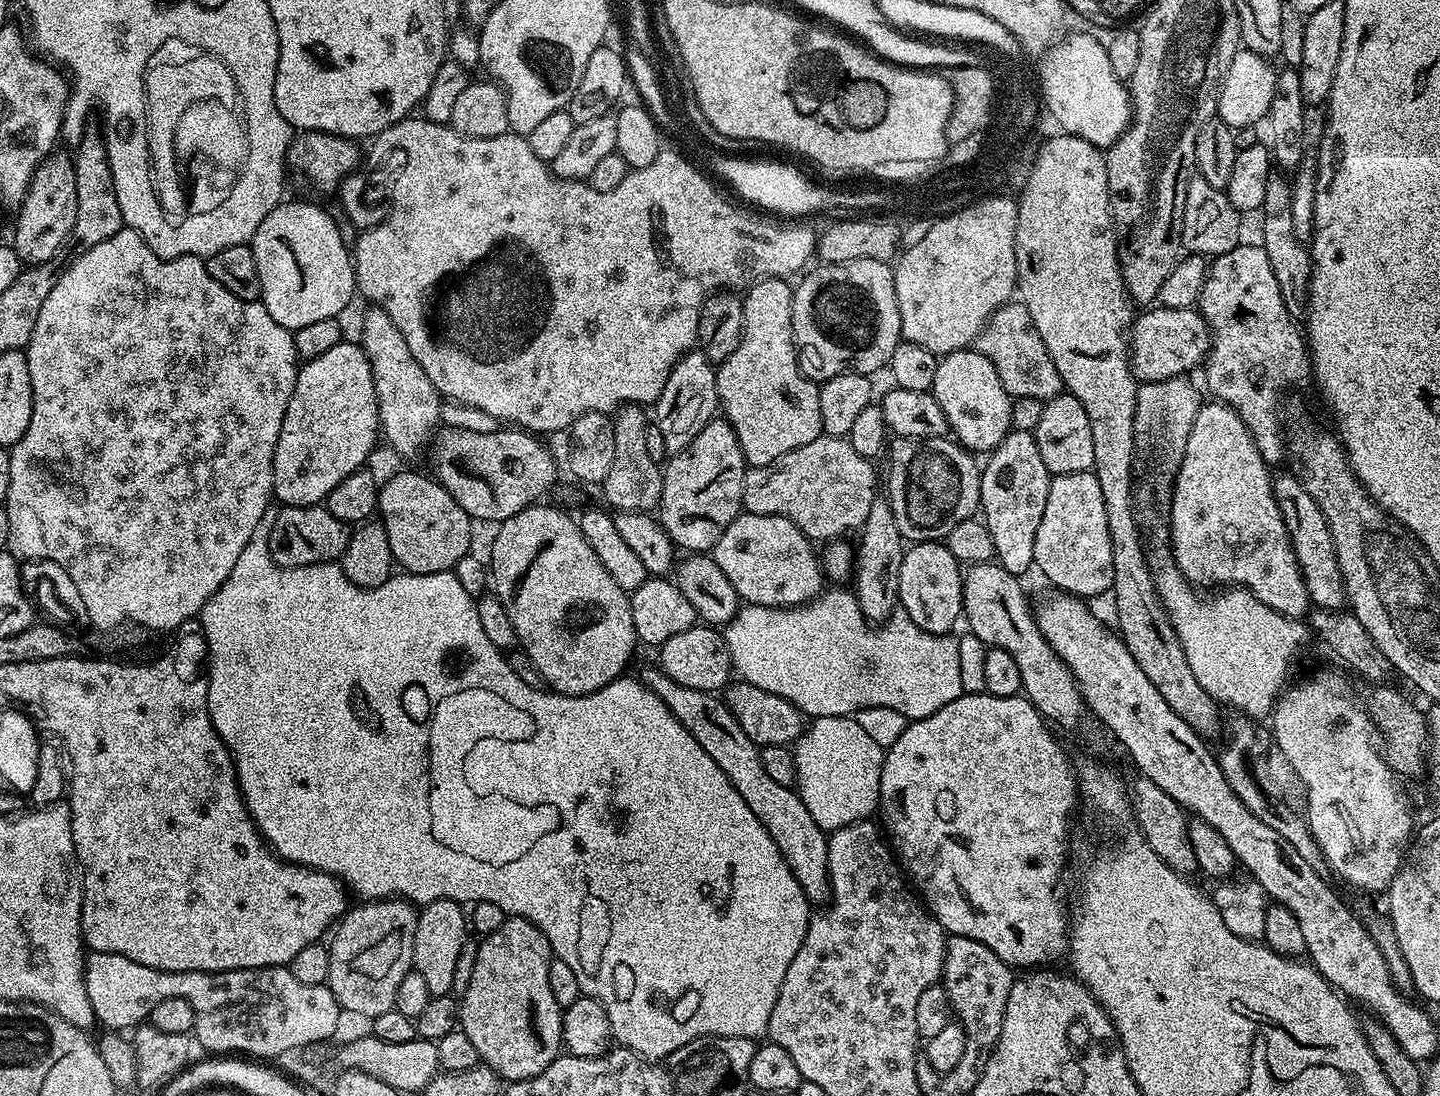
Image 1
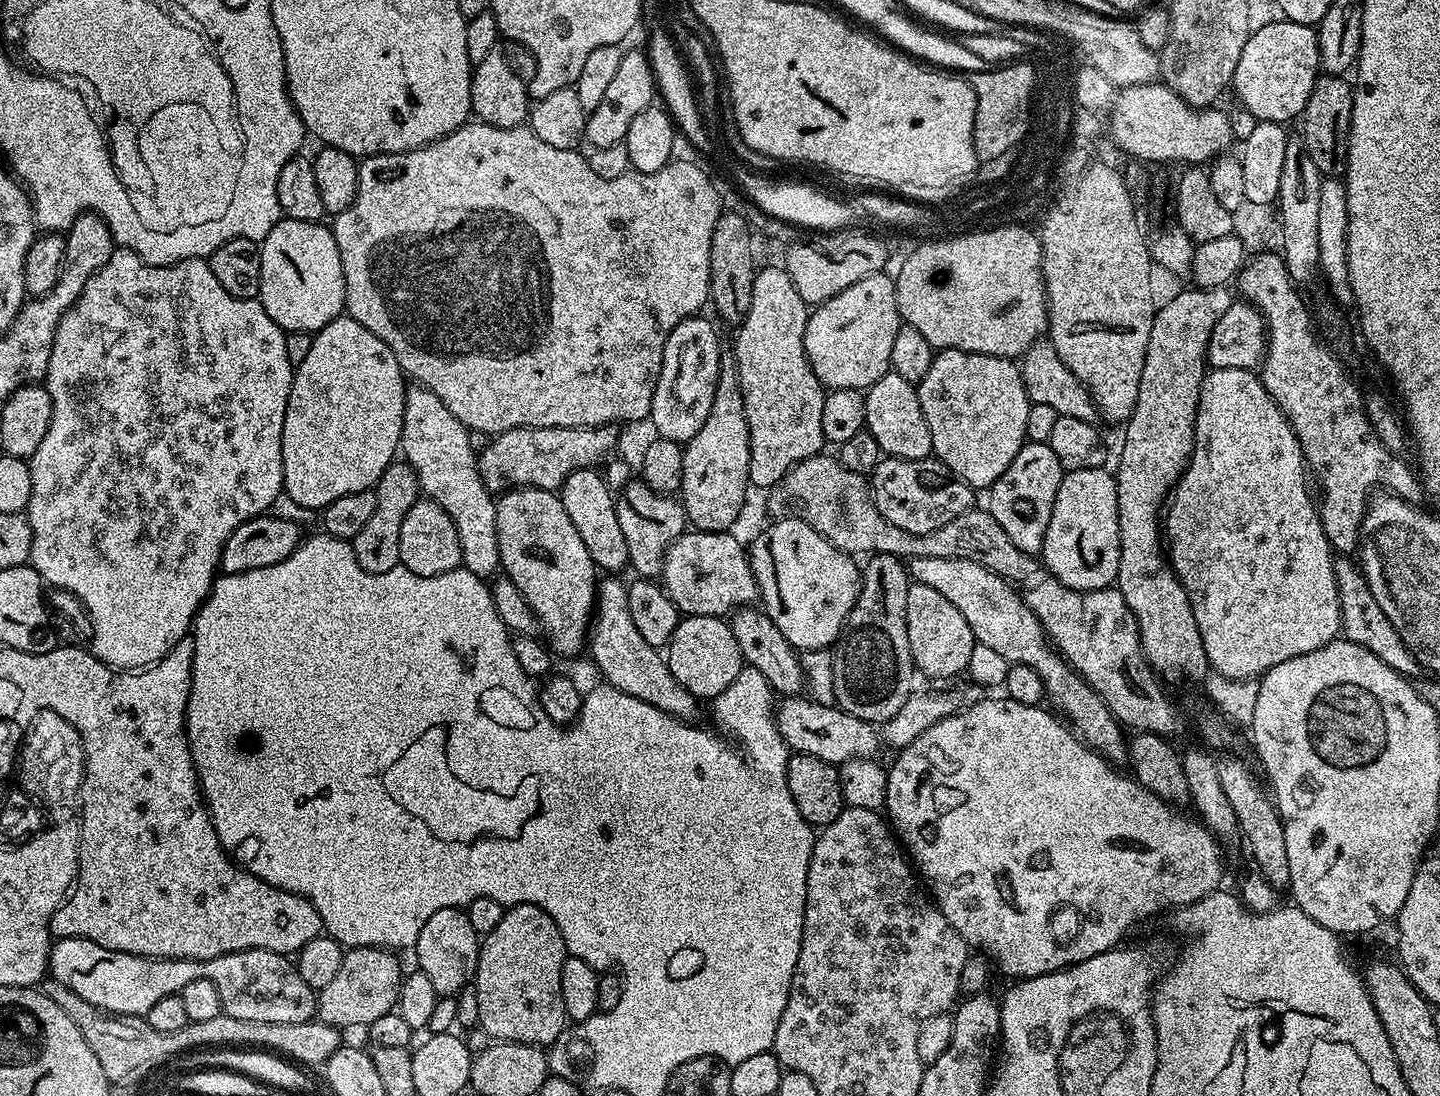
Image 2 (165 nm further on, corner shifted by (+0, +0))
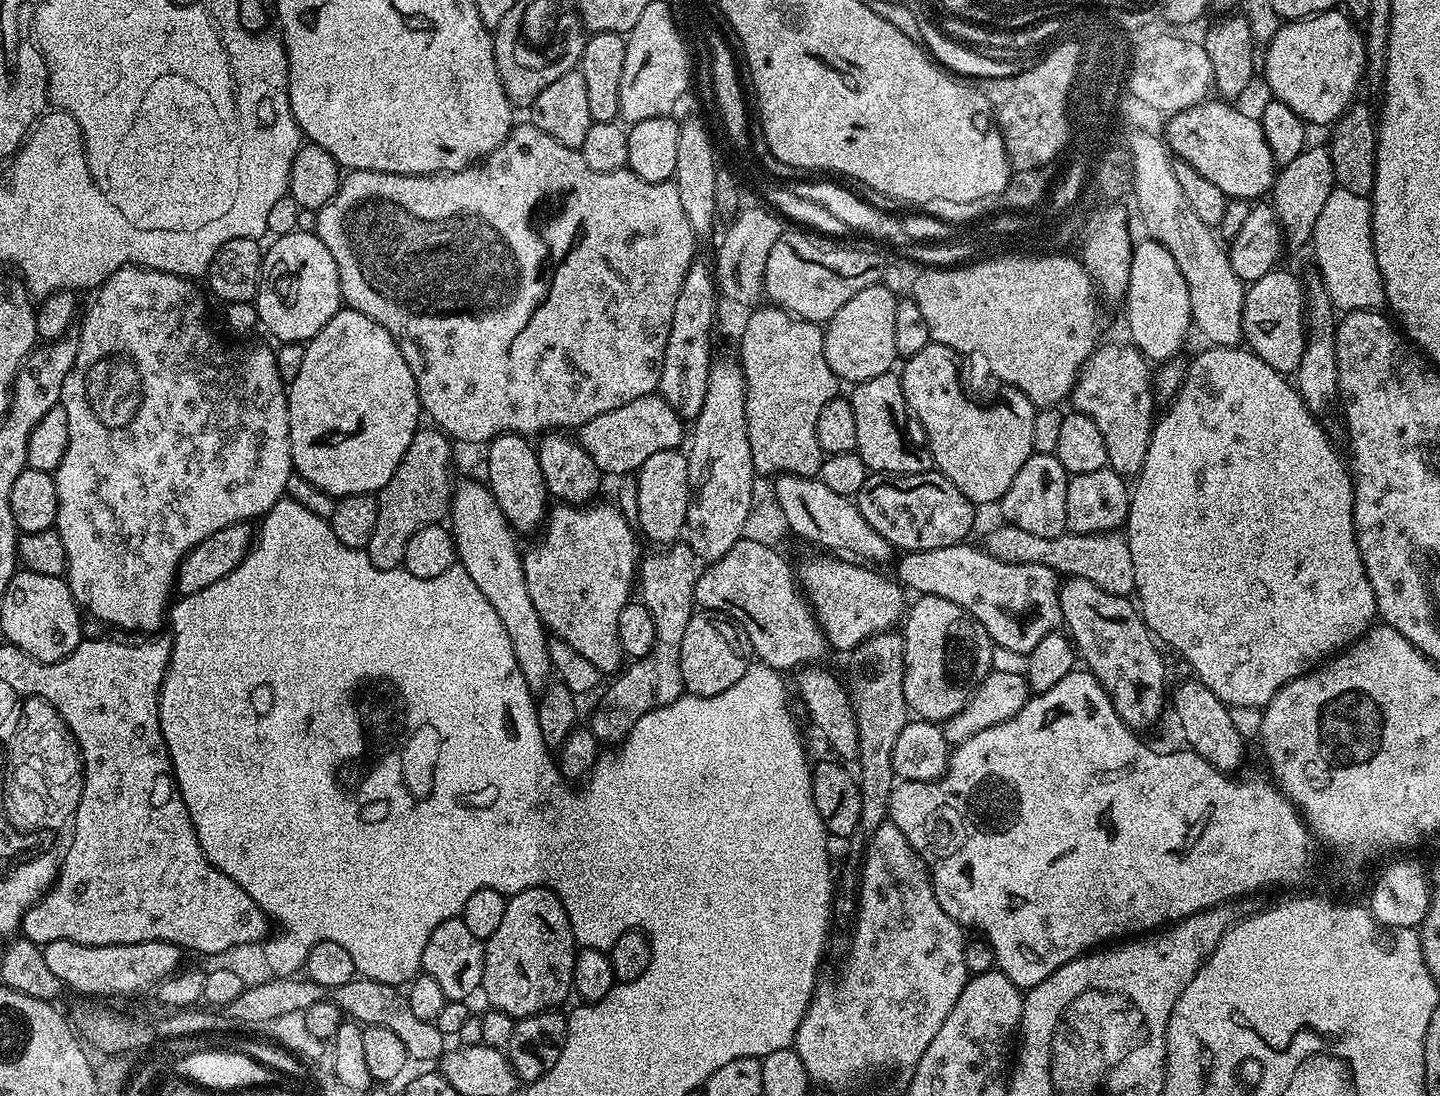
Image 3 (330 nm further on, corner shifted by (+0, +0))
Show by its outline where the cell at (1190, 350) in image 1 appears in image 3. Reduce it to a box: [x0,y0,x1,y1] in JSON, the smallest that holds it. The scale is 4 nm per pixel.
[1242,270,1306,374]

